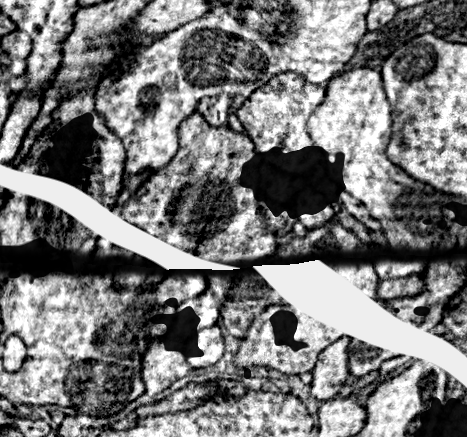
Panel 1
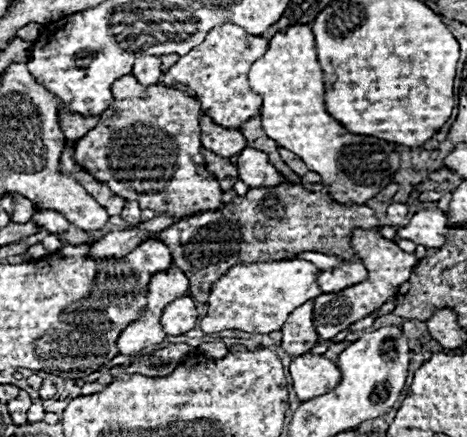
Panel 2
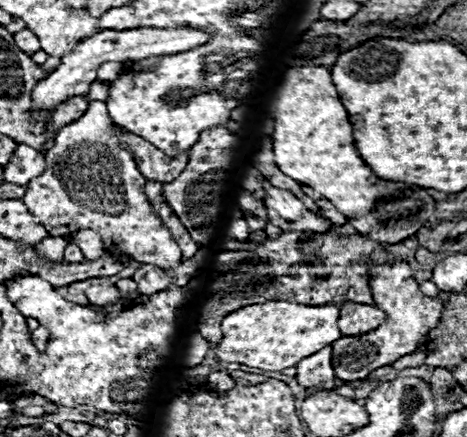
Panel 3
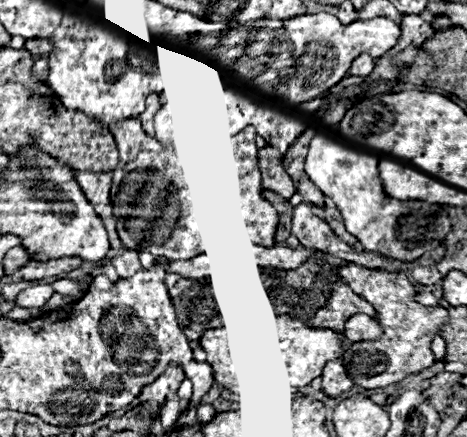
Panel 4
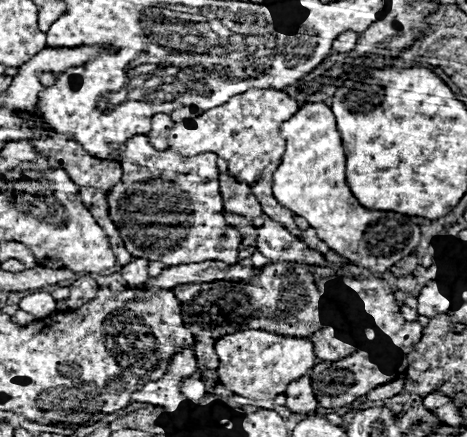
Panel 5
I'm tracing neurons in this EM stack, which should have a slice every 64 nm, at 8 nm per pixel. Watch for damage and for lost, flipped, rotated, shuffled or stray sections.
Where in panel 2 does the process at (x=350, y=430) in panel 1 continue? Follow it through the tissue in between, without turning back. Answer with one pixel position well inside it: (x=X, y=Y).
(x=312, y=376)

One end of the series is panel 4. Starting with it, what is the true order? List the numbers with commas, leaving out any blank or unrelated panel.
4, 5, 3, 2, 1

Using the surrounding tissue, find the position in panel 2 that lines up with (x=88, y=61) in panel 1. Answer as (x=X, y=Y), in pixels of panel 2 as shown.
(x=23, y=25)

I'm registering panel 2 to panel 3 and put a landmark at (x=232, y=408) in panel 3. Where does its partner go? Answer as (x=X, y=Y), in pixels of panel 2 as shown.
(x=229, y=376)

